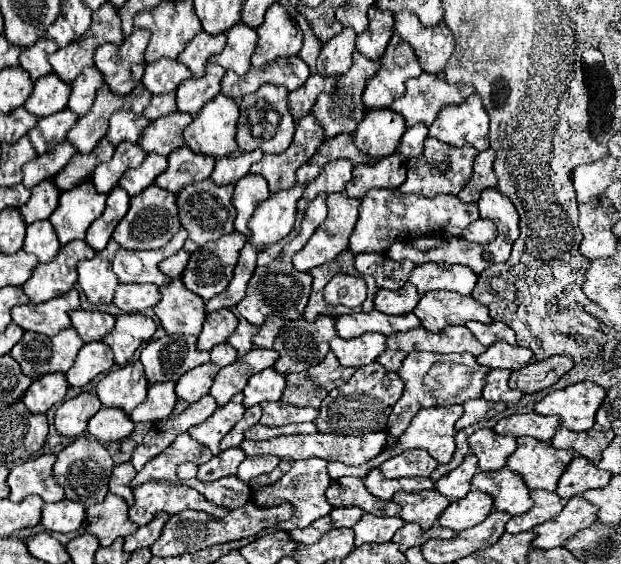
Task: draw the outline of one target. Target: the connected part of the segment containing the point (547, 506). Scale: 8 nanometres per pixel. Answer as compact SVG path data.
M532 491L532 501L534 501L534 507L528 513L512 517L506 523L506 531L508 533L530 531L536 525L540 525L540 523L544 523L548 519L558 517L560 511L564 509L562 499L556 493L550 493L550 491Z

